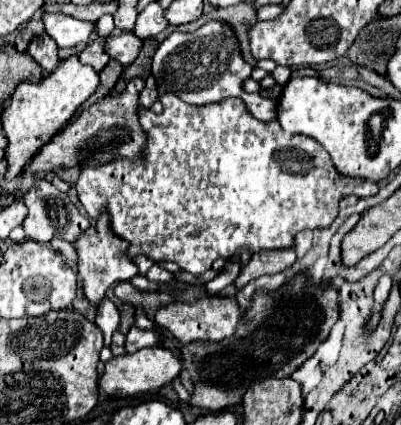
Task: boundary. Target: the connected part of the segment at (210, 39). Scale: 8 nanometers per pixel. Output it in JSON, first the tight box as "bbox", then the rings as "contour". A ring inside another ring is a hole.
{"bbox":[152,21,276,121],"contour":[[[210,21],[194,33],[172,33],[168,35],[154,53],[152,75],[166,93],[174,93],[186,103],[206,105],[226,97],[240,97],[252,115],[260,121],[276,119],[276,103],[242,91],[242,81],[250,77],[252,67],[240,57],[238,41],[234,33],[220,21]]]}

